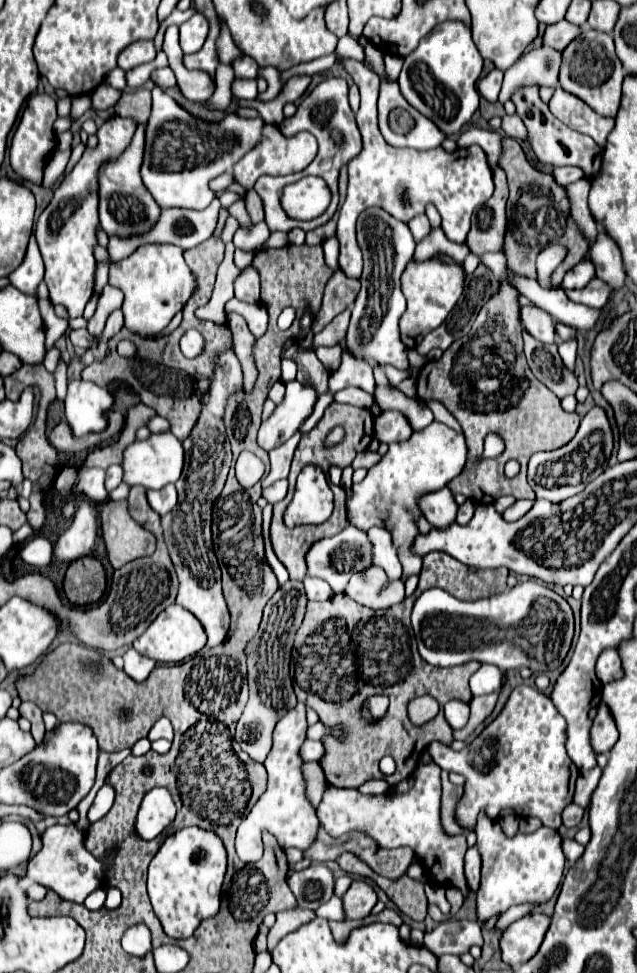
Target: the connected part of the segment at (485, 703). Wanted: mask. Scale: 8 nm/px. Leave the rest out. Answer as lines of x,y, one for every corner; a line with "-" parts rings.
488,694
488,696
474,696
472,700
470,700
470,710
472,710
472,714
470,714
470,722
464,726
461,730
454,730
454,739
455,740
466,740
490,714
492,714
492,710
494,710
494,704
496,704
496,694

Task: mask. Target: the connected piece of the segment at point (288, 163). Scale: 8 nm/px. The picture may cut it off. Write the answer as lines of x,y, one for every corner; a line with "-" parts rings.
264,126
262,130
262,138
260,138
260,144
250,150
236,166
234,166
234,176
236,176
236,182
240,186
244,186
246,190
250,190
254,186
254,182
264,176
264,174
270,174
270,176
286,176
294,174
304,170
316,156
318,152
318,146
316,146
316,140
310,132
300,132
295,136
282,136
280,128
278,126

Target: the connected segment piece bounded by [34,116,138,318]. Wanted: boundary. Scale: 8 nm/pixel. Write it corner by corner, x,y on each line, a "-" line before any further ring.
112,116
98,128
98,146
84,150
80,162
74,166
68,178
62,178
60,186
54,190
52,202
40,214
36,222
36,242
44,258
46,274
44,282
50,290
52,304
64,304
68,308
70,318
82,316
86,302
94,294
94,272
96,272
96,258
94,246
98,246
98,172
106,160
114,160
120,156
128,146
136,132
136,120

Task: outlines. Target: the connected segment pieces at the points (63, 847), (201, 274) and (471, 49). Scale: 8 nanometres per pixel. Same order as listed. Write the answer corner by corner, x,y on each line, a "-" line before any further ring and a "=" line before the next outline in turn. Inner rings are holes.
74,823
50,826
42,834
42,844
44,844
42,850
28,864
28,874
26,874
28,878
46,888
52,888
60,898
78,904
82,904
90,892
102,888
100,882
106,880
106,874
114,860
114,850
106,850
104,858
88,854
82,844
82,832
=
222,208
216,234
210,240
206,240
204,244
196,246
194,250
186,250
186,262
196,276
196,282
214,282
216,280
216,268
222,262
222,242
220,242
218,234
222,232
226,218
228,218
228,210
=
444,22
428,34
418,48
404,58
400,72
402,96
426,118
430,118
444,134
460,132
462,126
472,118
480,104
478,80
482,74
482,56
478,54
470,28
462,22

